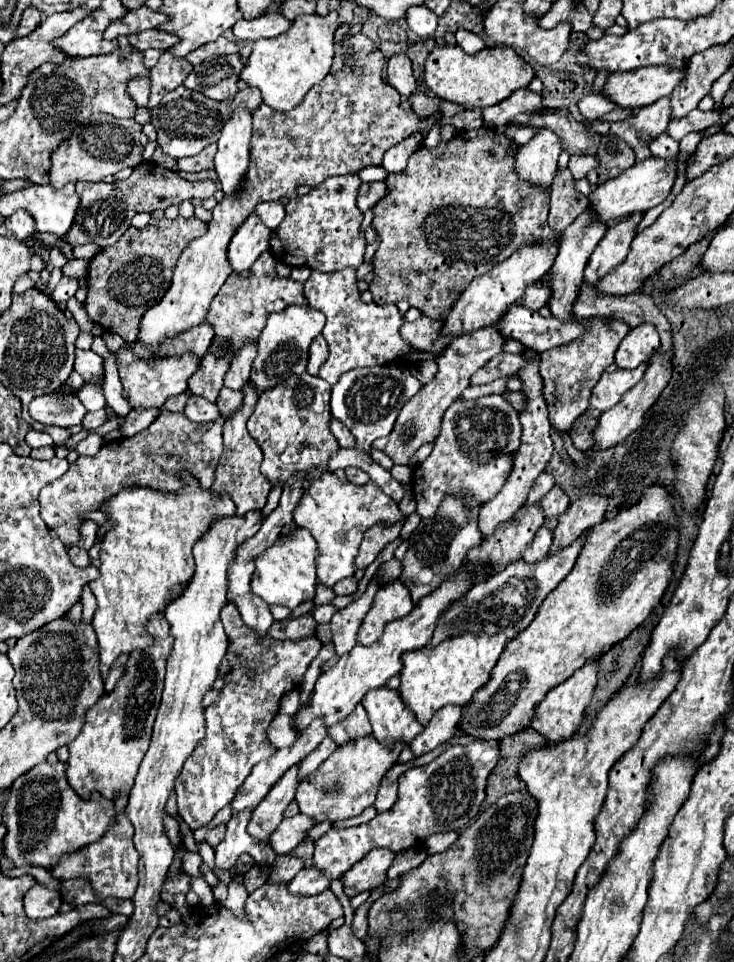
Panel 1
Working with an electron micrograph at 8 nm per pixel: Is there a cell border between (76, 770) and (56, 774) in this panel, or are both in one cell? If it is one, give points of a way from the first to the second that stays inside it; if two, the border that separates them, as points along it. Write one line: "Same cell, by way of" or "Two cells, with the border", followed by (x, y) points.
Two cells, with the border (65, 765), (68, 784), (80, 798), (90, 799), (95, 793), (98, 793), (101, 794), (101, 797), (115, 801)

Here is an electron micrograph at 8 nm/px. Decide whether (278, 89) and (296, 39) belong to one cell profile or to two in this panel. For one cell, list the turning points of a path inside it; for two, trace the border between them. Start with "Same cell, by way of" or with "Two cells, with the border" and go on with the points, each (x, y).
Same cell, by way of (285, 76), (291, 64)

